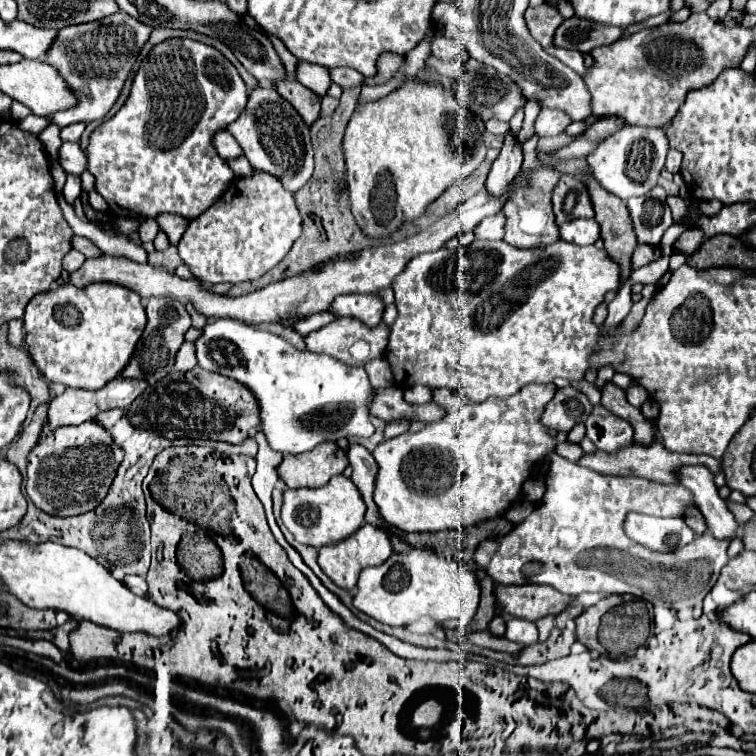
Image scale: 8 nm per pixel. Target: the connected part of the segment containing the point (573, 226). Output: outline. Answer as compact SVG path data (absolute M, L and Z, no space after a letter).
M573 219L559 225L561 239L575 245L591 245L599 239L599 223L595 219Z

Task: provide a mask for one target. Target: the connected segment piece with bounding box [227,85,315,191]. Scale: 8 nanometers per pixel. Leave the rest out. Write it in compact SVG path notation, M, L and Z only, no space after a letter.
M257 85L255 89L251 89L245 111L227 127L227 131L237 139L245 157L255 169L271 171L271 175L283 179L283 185L289 191L299 191L311 179L315 161L309 127L301 119L299 131L299 115L295 107L287 99L283 99L273 85Z

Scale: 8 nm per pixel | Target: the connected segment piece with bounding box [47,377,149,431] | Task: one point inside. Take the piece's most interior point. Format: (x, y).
(75, 406)

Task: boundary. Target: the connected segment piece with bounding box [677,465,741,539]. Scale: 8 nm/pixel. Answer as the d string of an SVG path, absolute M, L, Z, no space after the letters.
M685 465L685 467L681 467L677 471L677 483L691 491L695 505L701 509L701 513L703 513L703 517L707 521L707 527L709 527L709 531L715 537L719 537L719 539L735 539L735 537L741 537L739 535L739 523L733 519L733 515L727 509L725 501L717 493L717 485L715 485L713 471L709 471L705 465Z

